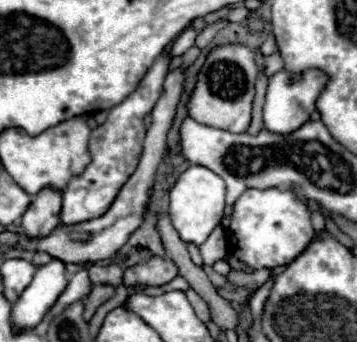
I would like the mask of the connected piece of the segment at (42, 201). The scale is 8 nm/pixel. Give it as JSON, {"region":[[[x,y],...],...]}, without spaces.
{"region":[[[45,186],[33,196],[27,212],[21,218],[21,226],[27,236],[47,236],[59,224],[61,214],[61,190]]]}

